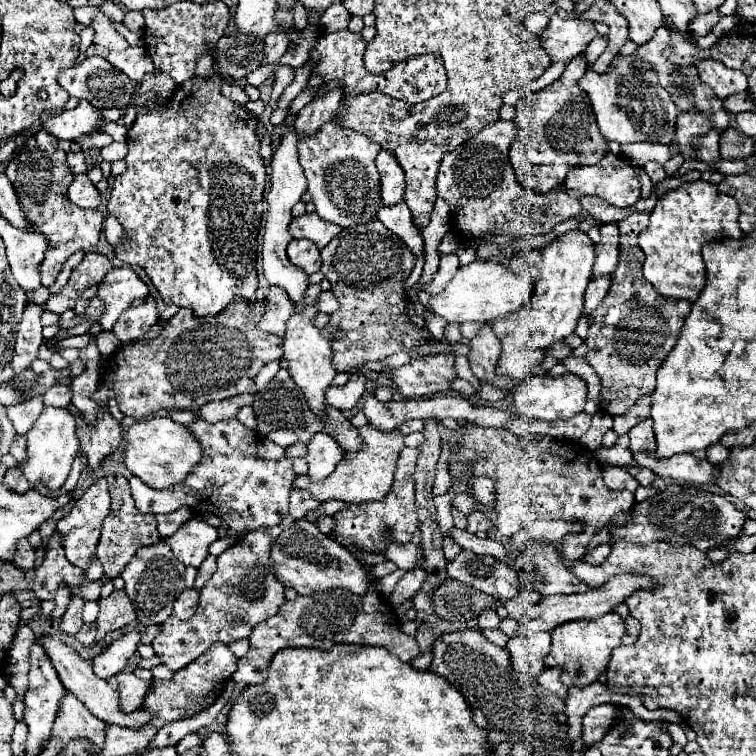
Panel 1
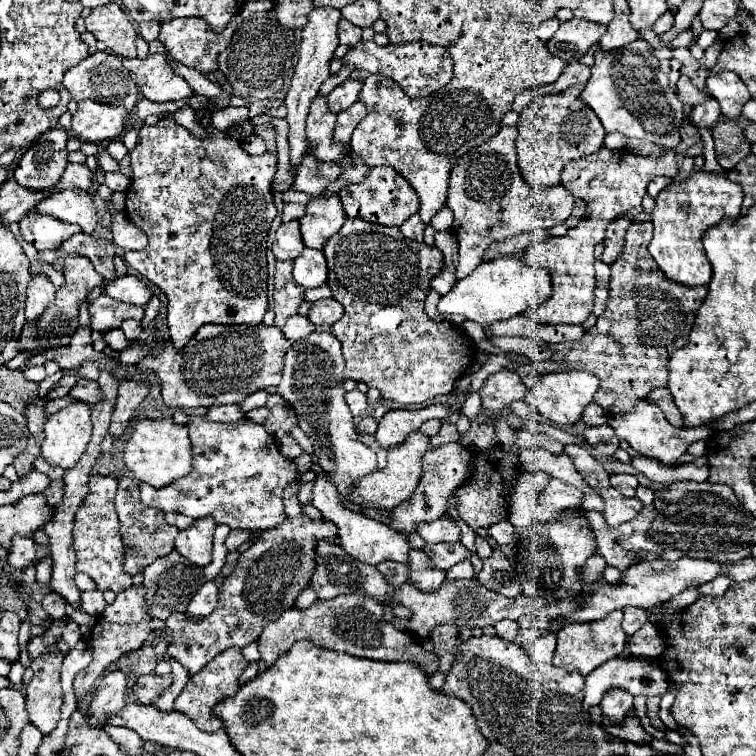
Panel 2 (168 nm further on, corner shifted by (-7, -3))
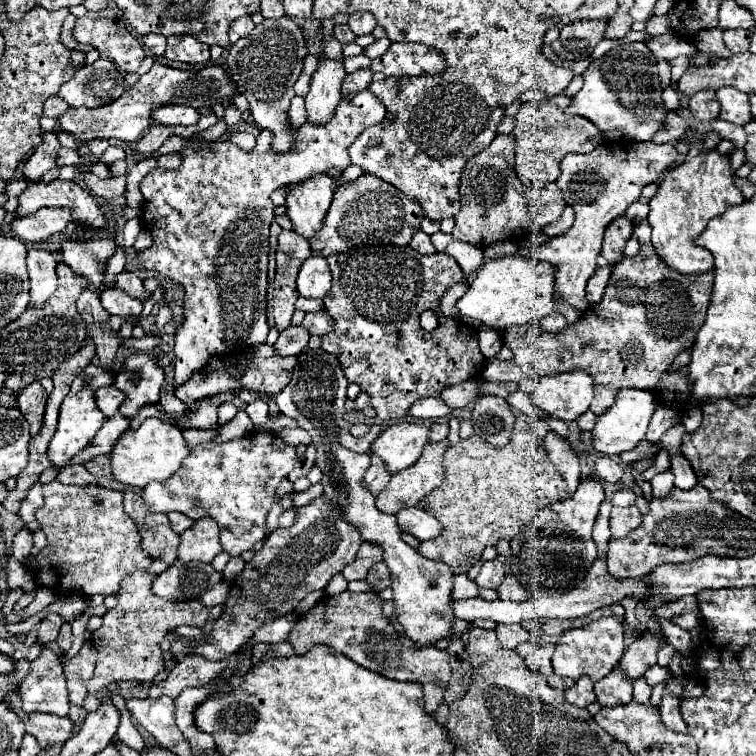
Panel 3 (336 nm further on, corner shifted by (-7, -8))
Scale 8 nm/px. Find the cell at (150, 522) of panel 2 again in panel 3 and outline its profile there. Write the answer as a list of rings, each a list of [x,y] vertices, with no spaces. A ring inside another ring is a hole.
[[[124,492],[124,510],[134,520],[140,532],[140,546],[154,560],[172,564],[176,560],[176,550],[180,546],[180,534],[170,528],[166,514],[154,514],[146,508],[138,492]]]

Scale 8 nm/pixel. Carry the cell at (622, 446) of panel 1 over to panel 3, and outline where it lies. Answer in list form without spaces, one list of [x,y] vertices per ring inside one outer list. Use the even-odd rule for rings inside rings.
[[[670,470],[664,474],[656,474],[650,480],[650,484],[652,484],[652,492],[656,496],[668,496],[668,492],[674,488],[674,474]]]

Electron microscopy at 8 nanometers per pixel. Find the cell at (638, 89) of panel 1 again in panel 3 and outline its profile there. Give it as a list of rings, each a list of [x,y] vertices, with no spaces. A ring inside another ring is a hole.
[[[622,42],[588,66],[584,72],[584,86],[572,98],[566,112],[588,118],[600,132],[620,130],[634,142],[646,142],[652,140],[660,128],[664,128],[664,120],[670,114],[664,106],[662,90],[656,56],[650,48],[644,42]]]

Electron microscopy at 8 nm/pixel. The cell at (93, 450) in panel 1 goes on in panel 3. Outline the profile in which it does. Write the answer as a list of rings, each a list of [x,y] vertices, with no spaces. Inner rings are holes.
[[[134,354],[124,362],[122,372],[118,372],[114,386],[126,394],[126,400],[118,408],[124,418],[134,418],[138,410],[146,404],[156,404],[160,386],[164,382],[164,370],[156,364],[152,356]]]

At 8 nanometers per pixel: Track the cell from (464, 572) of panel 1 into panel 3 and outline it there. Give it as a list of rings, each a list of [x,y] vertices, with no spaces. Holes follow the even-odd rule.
[[[506,574],[504,580],[500,582],[500,586],[496,588],[498,596],[502,600],[516,600],[516,602],[522,602],[522,600],[528,600],[530,594],[518,584],[518,580],[512,576],[512,574]]]

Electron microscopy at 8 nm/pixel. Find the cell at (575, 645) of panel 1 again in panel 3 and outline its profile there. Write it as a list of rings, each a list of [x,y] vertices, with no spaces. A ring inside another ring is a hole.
[[[608,616],[590,622],[582,628],[564,632],[556,644],[552,668],[560,676],[568,676],[574,680],[578,676],[588,676],[592,682],[598,682],[606,674],[610,674],[610,670],[614,670],[622,654],[624,654],[624,622],[618,616]]]

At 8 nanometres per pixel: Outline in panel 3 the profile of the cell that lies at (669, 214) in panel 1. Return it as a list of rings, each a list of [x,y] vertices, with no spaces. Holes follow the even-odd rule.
[[[716,150],[698,154],[694,160],[670,168],[660,182],[658,194],[650,200],[648,222],[652,226],[652,244],[658,256],[680,274],[710,272],[714,268],[714,258],[706,248],[696,246],[694,240],[704,232],[710,218],[742,202],[744,196],[734,186],[734,172],[730,170],[728,156],[720,156]]]

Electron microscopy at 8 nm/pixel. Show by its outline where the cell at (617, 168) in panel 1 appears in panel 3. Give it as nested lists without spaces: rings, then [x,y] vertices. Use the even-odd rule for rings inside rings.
[[[622,140],[622,142],[606,142],[600,144],[596,150],[588,152],[588,154],[566,154],[562,158],[562,174],[556,180],[556,186],[562,190],[566,204],[570,204],[576,212],[576,220],[572,224],[572,228],[556,238],[550,238],[546,244],[542,244],[534,256],[550,262],[556,270],[556,302],[568,304],[576,310],[586,310],[588,308],[588,300],[586,300],[586,284],[592,278],[594,270],[596,270],[596,256],[600,254],[600,246],[602,246],[602,238],[604,238],[604,230],[606,226],[616,218],[622,216],[626,212],[626,208],[636,202],[640,198],[640,190],[646,184],[652,182],[660,182],[664,172],[668,172],[674,162],[678,158],[678,152],[674,150],[674,144],[654,144],[654,142],[630,142],[630,140]]]

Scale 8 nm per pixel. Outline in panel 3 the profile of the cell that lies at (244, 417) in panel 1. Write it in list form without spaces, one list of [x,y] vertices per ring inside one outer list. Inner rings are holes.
[[[262,400],[250,402],[250,404],[246,406],[246,414],[248,414],[250,420],[254,422],[254,426],[262,426],[262,424],[268,420],[268,404],[262,402]]]

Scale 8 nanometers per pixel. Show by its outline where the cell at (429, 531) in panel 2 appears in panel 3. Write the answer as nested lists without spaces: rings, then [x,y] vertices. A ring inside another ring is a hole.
[[[404,508],[396,514],[400,530],[416,536],[418,540],[432,540],[442,534],[442,524],[422,508]]]

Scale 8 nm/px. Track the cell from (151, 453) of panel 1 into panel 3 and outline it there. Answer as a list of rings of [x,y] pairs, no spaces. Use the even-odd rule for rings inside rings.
[[[148,418],[136,430],[128,430],[126,434],[122,434],[122,438],[118,438],[112,450],[110,468],[118,482],[144,488],[152,480],[166,482],[182,466],[182,460],[188,456],[188,452],[188,444],[180,428],[156,418]]]

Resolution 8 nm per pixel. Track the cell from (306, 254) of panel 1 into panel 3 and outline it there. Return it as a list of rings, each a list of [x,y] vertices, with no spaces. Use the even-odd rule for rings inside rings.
[[[310,256],[298,272],[298,292],[306,298],[324,298],[330,290],[330,268],[326,258]]]

